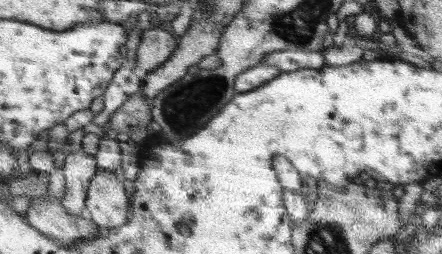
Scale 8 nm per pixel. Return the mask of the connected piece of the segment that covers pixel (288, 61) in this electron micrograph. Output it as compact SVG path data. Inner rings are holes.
M282 50L271 51L260 60L262 65L271 65L281 73L304 68L318 69L325 65L323 51Z

